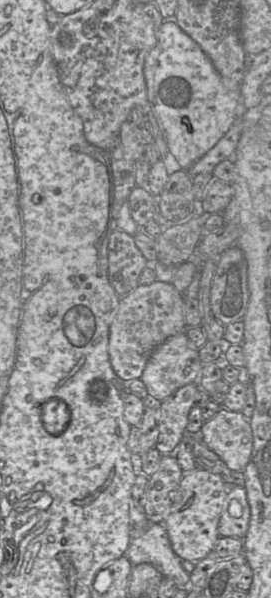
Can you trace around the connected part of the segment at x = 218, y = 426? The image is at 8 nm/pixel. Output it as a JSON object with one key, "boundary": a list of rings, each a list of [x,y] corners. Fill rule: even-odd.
{"boundary":[[[222,408],[211,420],[204,422],[201,437],[205,444],[233,471],[244,471],[253,450],[253,433],[250,420],[241,412]]]}

